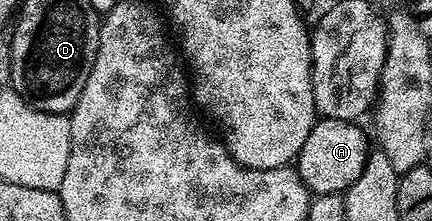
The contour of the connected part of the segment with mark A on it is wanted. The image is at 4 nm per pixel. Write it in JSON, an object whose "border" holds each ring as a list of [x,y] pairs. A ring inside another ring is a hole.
{"border":[[[315,119],[308,138],[304,138],[304,146],[296,157],[296,170],[314,196],[324,194],[344,194],[360,178],[370,157],[372,144],[366,141],[362,133],[361,123],[353,120]]]}

